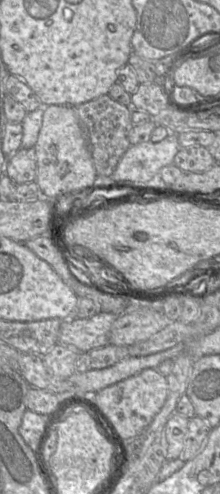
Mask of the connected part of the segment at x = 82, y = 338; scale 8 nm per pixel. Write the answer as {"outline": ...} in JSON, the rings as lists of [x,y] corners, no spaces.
{"outline":[[[100,312],[90,318],[71,317],[63,320],[58,343],[74,346],[82,352],[104,347],[109,343],[110,331],[119,315]]]}

